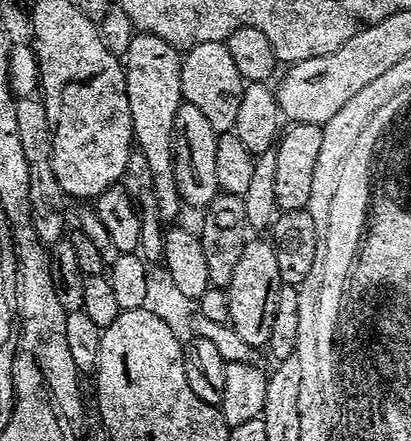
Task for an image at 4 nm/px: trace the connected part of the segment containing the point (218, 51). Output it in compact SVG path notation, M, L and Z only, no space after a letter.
M223 40L198 42L198 46L187 49L180 62L183 103L198 106L206 122L218 134L233 131L238 122L238 105L242 102L245 81L238 74L238 66L230 59L230 50Z

